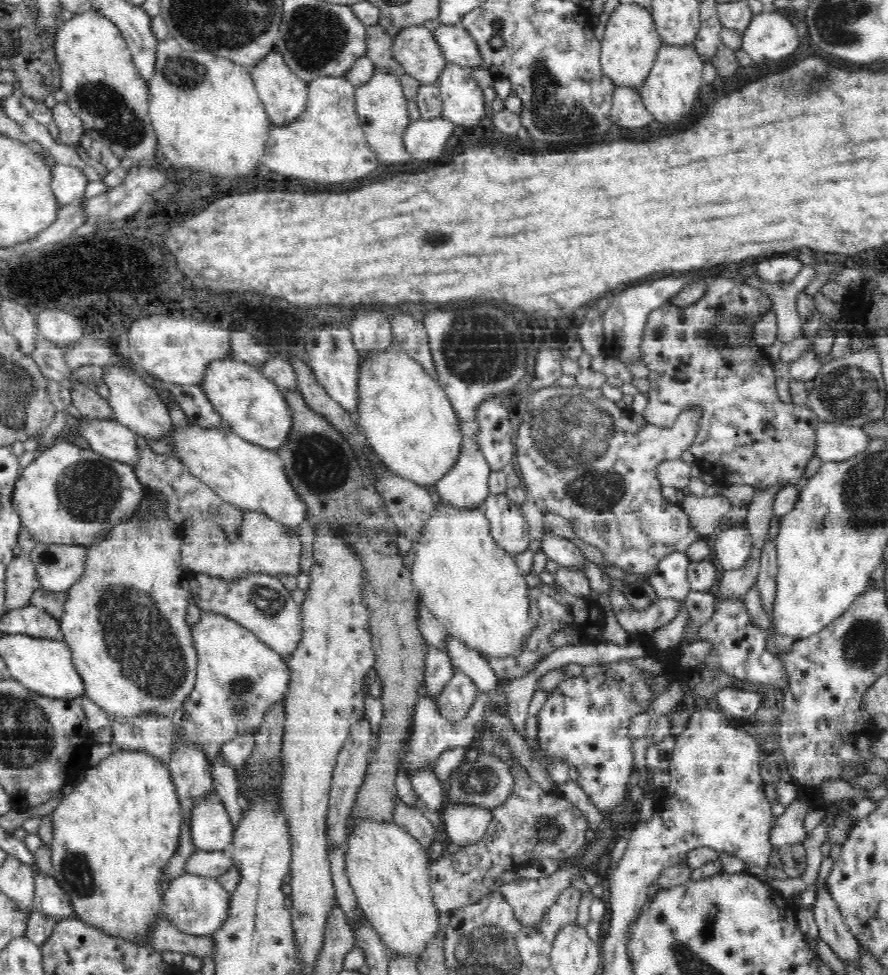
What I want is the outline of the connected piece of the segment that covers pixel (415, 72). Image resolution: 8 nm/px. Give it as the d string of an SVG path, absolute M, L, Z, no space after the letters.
M416 25L403 28L392 39L393 62L403 70L403 74L416 79L421 86L437 84L447 62L434 42L432 31Z

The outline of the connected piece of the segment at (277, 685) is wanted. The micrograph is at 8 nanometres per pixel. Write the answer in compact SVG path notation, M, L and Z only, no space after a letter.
M201 611L198 622L190 627L190 639L198 658L197 679L192 692L183 703L183 719L180 726L189 740L194 740L198 747L202 747L208 753L211 761L225 743L247 733L256 732L263 722L265 710L268 710L273 702L284 698L290 670L287 665L284 665L282 658L272 653L270 648L264 646L255 635L252 635L252 632L215 612Z

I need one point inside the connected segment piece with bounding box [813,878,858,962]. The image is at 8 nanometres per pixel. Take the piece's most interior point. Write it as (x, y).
(832, 928)

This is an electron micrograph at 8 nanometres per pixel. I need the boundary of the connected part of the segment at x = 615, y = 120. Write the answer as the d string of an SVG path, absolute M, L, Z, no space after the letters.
M614 84L611 120L615 128L616 126L640 128L640 126L652 122L653 119L646 111L637 88Z

